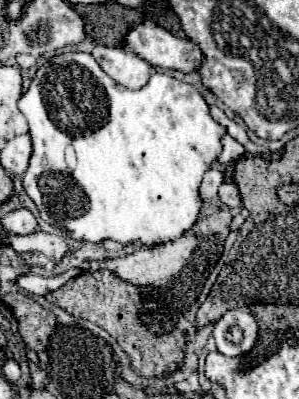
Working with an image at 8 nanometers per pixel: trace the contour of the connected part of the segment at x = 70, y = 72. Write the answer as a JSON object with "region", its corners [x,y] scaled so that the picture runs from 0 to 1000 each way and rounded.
{"region":[[[224,130],[224,135],[177,140],[171,150],[157,150],[124,175],[124,185],[104,201],[97,226],[64,246],[64,276],[77,281],[77,291],[97,306],[97,336],[104,336],[104,356],[110,356],[110,386],[104,386],[104,401],[97,401],[97,421],[77,436],[77,471],[97,486],[97,496],[117,506],[117,516],[130,521],[137,551],[164,556],[171,566],[191,566],[191,571],[217,576],[244,602],[264,602],[264,607],[331,607],[331,602],[365,596],[365,602],[391,602],[391,607],[411,607],[411,612],[452,612],[452,607],[465,607],[465,612],[538,612],[538,607],[565,607],[565,602],[599,596],[619,576],[632,576],[652,561],[666,521],[672,521],[666,461],[672,461],[679,436],[706,421],[706,411],[739,386],[739,371],[746,371],[739,366],[739,341],[753,331],[753,321],[732,316],[699,291],[699,266],[672,246],[672,236],[659,231],[652,216],[599,206],[565,185],[525,180],[498,195],[498,206],[472,226],[431,226],[431,221],[391,211],[371,190],[358,190],[304,135]]]}

